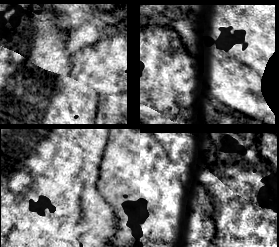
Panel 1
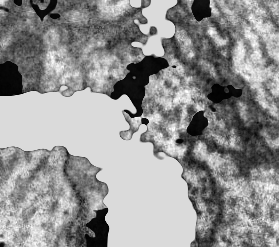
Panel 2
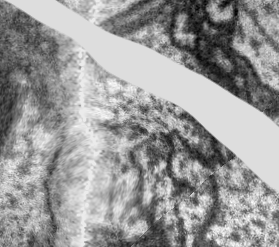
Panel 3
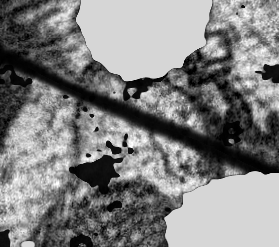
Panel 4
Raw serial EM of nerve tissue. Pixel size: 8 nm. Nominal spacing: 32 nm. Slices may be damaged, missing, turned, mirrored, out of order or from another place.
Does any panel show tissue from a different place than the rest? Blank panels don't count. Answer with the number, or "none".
none

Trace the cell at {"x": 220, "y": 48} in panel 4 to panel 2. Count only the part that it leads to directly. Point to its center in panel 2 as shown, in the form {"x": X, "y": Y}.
{"x": 221, "y": 40}

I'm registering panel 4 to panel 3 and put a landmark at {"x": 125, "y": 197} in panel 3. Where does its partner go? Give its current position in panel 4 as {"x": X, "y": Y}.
{"x": 151, "y": 164}

